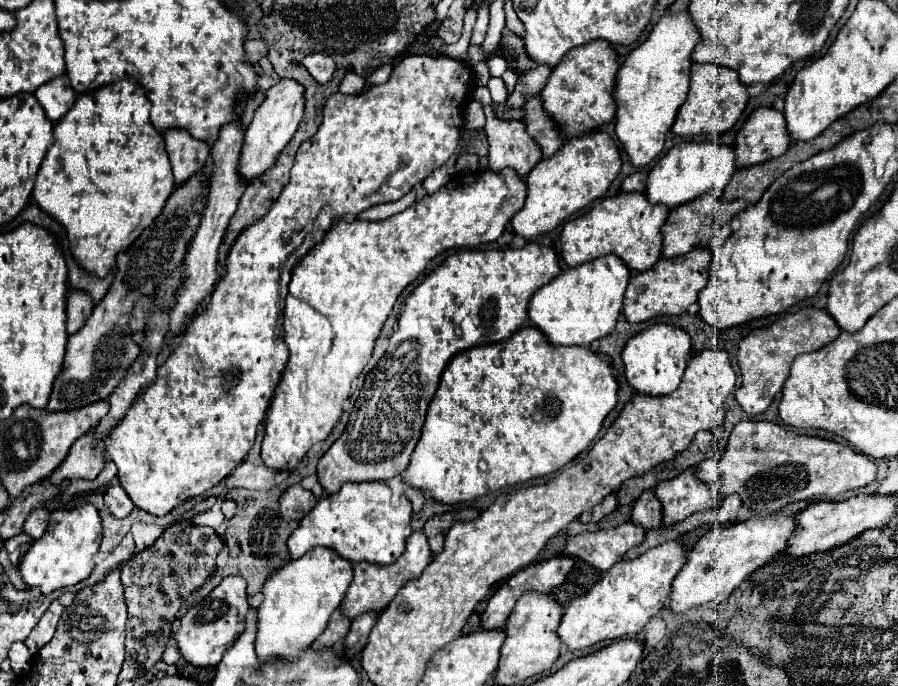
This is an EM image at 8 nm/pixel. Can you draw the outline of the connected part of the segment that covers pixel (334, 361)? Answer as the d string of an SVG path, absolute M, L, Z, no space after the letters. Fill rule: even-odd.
M513 168L499 172L477 170L463 174L461 182L445 184L439 192L417 200L407 210L377 222L339 222L329 236L295 268L289 282L289 294L283 310L283 340L289 350L285 372L275 388L275 396L265 418L265 438L261 446L263 462L273 470L293 470L305 458L309 448L325 440L343 414L343 402L351 396L351 382L367 366L375 338L391 314L399 294L427 266L431 258L449 248L469 248L497 240L527 198L527 184Z

